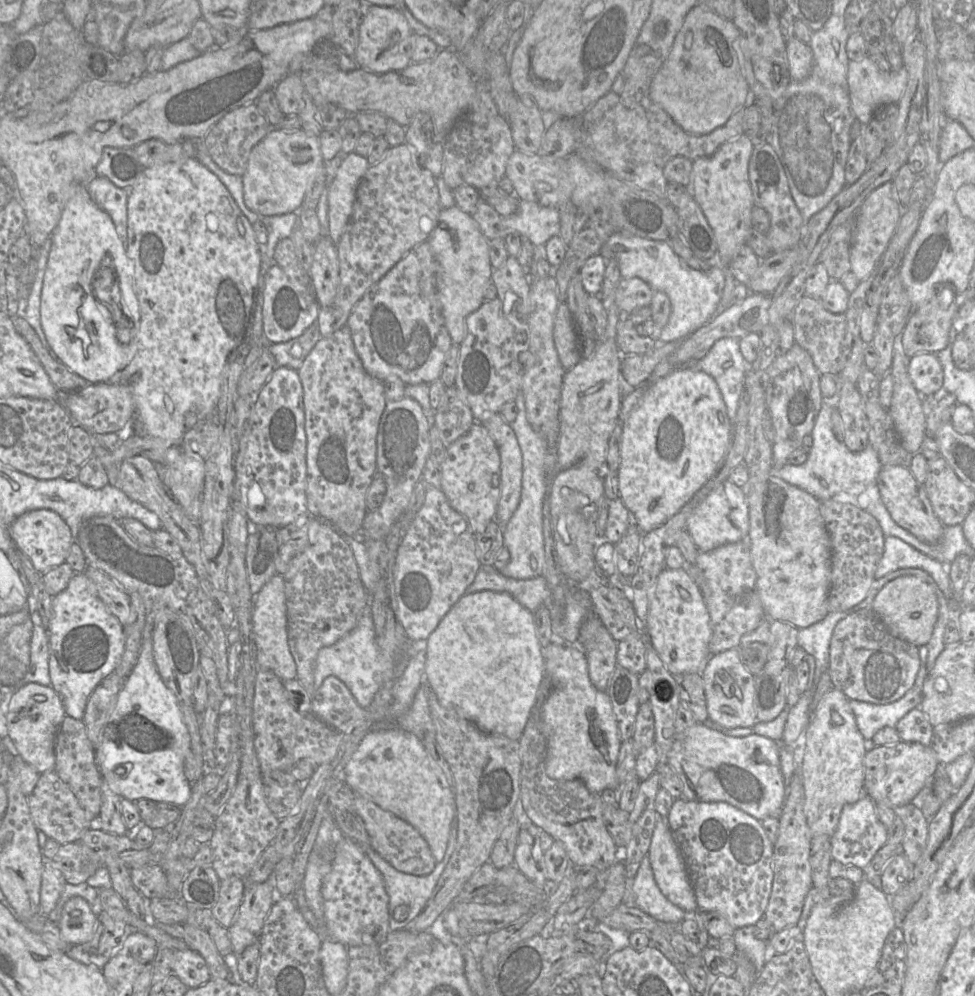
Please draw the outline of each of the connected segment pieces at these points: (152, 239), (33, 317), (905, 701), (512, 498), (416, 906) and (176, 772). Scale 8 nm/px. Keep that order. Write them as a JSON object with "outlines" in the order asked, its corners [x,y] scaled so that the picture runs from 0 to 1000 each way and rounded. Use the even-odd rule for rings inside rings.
{"outlines":[[[[201,159],[184,161],[182,163],[158,166],[147,169],[147,172],[131,191],[130,201],[130,243],[129,255],[137,266],[137,293],[144,308],[144,329],[142,333],[142,351],[133,363],[122,376],[122,381],[133,387],[139,404],[139,413],[133,426],[135,437],[156,438],[176,446],[171,456],[171,464],[161,466],[164,480],[177,501],[188,510],[189,514],[204,525],[206,506],[210,486],[210,462],[193,458],[184,449],[192,430],[192,417],[200,414],[205,421],[217,421],[222,415],[227,397],[228,382],[233,367],[243,358],[252,358],[257,349],[257,337],[262,322],[266,275],[268,270],[268,246],[262,239],[259,225],[248,214],[238,196],[225,179],[206,165]]],[[[50,239],[40,250],[38,272],[31,290],[24,318],[39,336],[43,346],[49,349],[49,343],[44,333],[41,321],[41,299],[44,277],[47,269],[52,240]]],[[[951,649],[942,650],[944,671],[935,691],[923,702],[912,707],[896,707],[872,702],[871,706],[877,718],[878,727],[885,741],[891,746],[899,734],[907,730],[918,730],[921,724],[932,714],[943,710],[946,704],[948,683],[952,678],[950,664]]],[[[512,415],[492,424],[508,444],[513,456],[514,492],[508,522],[517,528],[530,511],[535,490],[535,455],[527,432]]],[[[369,849],[369,851],[379,861],[394,885],[399,900],[399,935],[416,932],[438,909],[461,863],[453,862],[439,879],[426,880],[406,873],[381,850]],[[408,910],[419,912],[419,918],[412,926],[404,922],[404,916]]],[[[150,618],[149,629],[146,635],[146,645],[144,650],[144,655],[142,658],[141,665],[135,673],[135,675],[131,678],[128,682],[127,688],[123,693],[118,709],[114,714],[111,723],[107,732],[104,735],[104,745],[103,748],[97,753],[97,760],[101,772],[105,779],[105,782],[110,785],[113,792],[124,799],[126,802],[131,802],[133,804],[141,804],[144,802],[153,802],[159,805],[167,805],[172,807],[178,807],[184,810],[188,810],[194,804],[197,796],[197,786],[194,785],[189,777],[189,763],[190,759],[195,752],[195,738],[193,732],[188,724],[186,714],[183,710],[182,702],[177,695],[168,687],[158,663],[158,656],[157,656],[157,637],[160,628],[160,619],[161,618]],[[122,769],[127,769],[129,771],[129,776],[127,778],[121,778],[119,776],[119,772]]]]}

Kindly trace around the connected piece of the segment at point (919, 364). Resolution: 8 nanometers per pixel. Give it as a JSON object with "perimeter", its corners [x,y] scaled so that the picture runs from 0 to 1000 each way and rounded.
{"perimeter":[[[946,353],[932,361],[932,379],[943,396],[964,397],[968,394],[968,374],[960,354]]]}

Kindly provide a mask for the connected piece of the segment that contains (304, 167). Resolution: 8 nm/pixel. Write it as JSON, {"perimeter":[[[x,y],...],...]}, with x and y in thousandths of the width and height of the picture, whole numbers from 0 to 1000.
{"perimeter":[[[279,129],[258,149],[252,172],[247,177],[251,205],[267,217],[308,212],[323,179],[332,167],[326,138],[316,135],[311,130],[292,132]]]}

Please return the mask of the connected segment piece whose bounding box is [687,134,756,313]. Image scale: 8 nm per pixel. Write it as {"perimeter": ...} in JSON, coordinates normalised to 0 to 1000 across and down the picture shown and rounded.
{"perimeter":[[[762,135],[739,146],[730,157],[711,161],[708,184],[705,187],[711,200],[722,214],[733,237],[735,256],[734,259],[729,261],[731,261],[731,264],[736,264],[744,276],[744,287],[736,314],[752,306],[750,305],[751,294],[756,282],[748,270],[748,264],[758,250],[765,246],[765,240],[772,230],[770,212],[775,205],[767,175],[767,166],[772,149],[769,139]]]}

